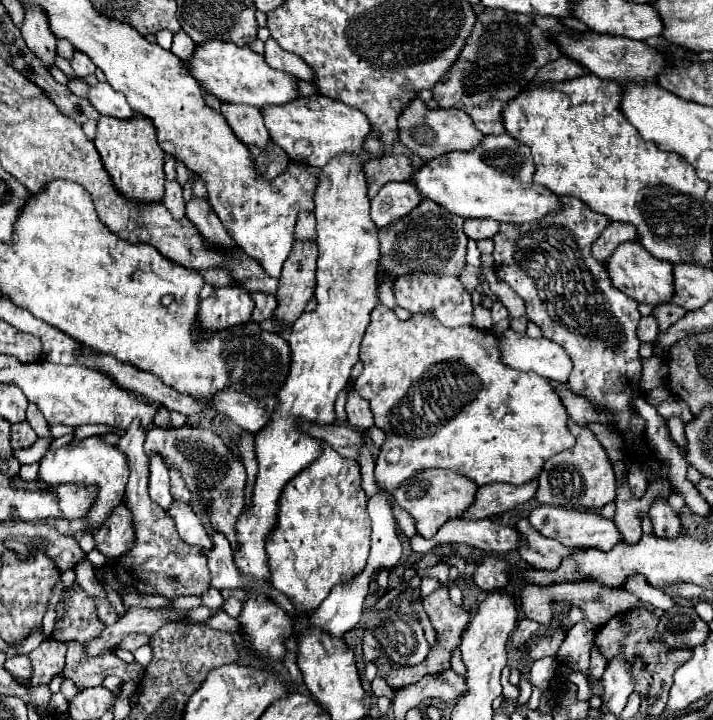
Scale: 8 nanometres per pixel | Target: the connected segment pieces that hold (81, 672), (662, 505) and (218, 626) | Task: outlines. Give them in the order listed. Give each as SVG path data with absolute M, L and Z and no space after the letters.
M77 640L67 642L67 666L63 670L63 676L73 680L75 686L89 688L99 686L107 674L119 676L123 682L141 678L141 666L137 662L123 662L113 652L103 652L101 656L87 658L83 654L83 646L77 644Z
M655 502L651 506L649 518L653 522L653 530L655 536L663 538L663 540L675 540L677 536L683 534L683 526L679 516L671 510L671 506L667 502Z
M219 610L215 612L207 622L205 622L209 628L215 628L215 630L225 630L225 632L235 632L237 634L237 620L231 618L227 612Z

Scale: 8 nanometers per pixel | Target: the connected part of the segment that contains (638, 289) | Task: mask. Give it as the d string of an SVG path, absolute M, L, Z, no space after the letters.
M625 242L621 244L605 262L607 272L611 276L611 282L615 288L625 292L629 298L637 300L639 304L659 306L671 300L673 296L673 266L667 260L657 260L645 248L641 248L639 242Z

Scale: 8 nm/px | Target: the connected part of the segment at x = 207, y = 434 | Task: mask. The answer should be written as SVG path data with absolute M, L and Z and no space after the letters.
M187 424L175 430L163 430L153 426L147 430L145 452L147 456L161 454L167 468L175 468L185 480L189 492L197 494L199 502L205 504L211 526L217 532L225 534L227 538L235 536L235 520L245 506L243 488L245 488L247 474L245 474L243 460L237 454L233 454L233 450L225 446L225 442L213 430L195 428Z

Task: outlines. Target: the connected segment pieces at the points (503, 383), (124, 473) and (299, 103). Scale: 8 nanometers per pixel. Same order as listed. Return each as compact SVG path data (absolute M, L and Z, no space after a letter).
M377 304L371 312L359 358L363 372L353 386L369 400L373 420L377 428L385 432L375 478L389 496L403 480L421 468L451 468L473 478L477 486L493 482L521 486L539 478L549 456L575 444L575 436L567 426L567 410L549 380L535 372L513 372L513 368L505 368L505 364L501 364L501 352L497 352L497 336L489 330L473 326L445 328L439 320L425 314L397 320L393 310Z
M95 436L85 438L85 440L73 440L69 446L63 446L55 452L47 452L39 462L39 482L47 486L61 486L61 484L95 486L97 496L83 520L43 520L43 522L65 536L79 536L85 532L95 532L109 518L113 508L121 504L125 486L127 486L127 476L129 476L127 458L113 444L105 444Z
M315 94L315 96L299 96L291 104L281 104L281 106L265 106L263 110L265 126L291 160L307 160L315 168L323 168L333 156L337 154L351 154L355 158L361 158L361 162L371 162L381 158L383 154L371 154L363 148L365 138L371 132L371 124L363 112L357 108L349 108L347 104L341 104L329 96Z

